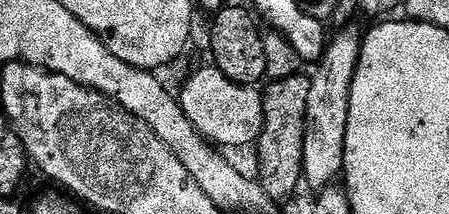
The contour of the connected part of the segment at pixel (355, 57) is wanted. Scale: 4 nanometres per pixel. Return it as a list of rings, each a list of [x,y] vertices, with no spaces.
[[[347,28],[327,45],[327,53],[311,76],[309,110],[305,126],[305,154],[303,155],[303,177],[314,190],[332,187],[335,180],[344,175],[347,158],[347,127],[351,94],[355,91],[355,75],[359,65],[359,51],[363,48],[361,32]]]

